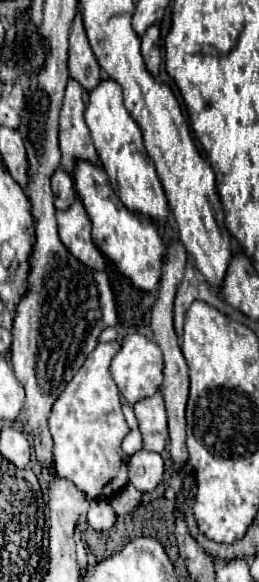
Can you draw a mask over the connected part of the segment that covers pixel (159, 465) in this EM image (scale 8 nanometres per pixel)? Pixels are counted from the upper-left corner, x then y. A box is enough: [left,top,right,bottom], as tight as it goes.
[128,451,164,493]

